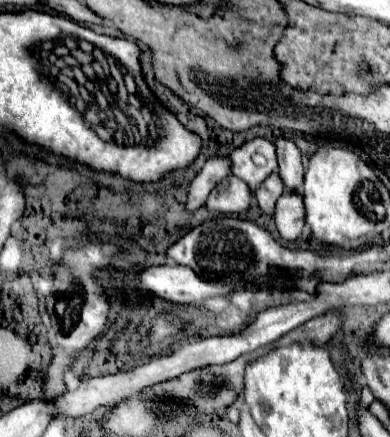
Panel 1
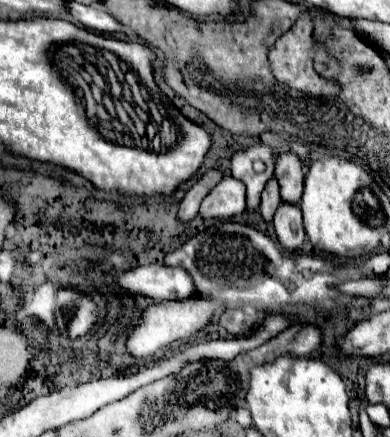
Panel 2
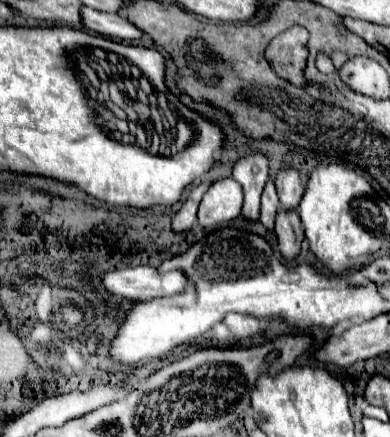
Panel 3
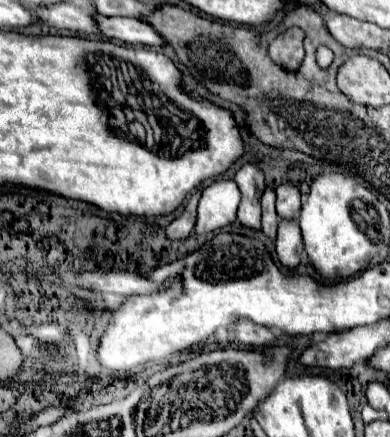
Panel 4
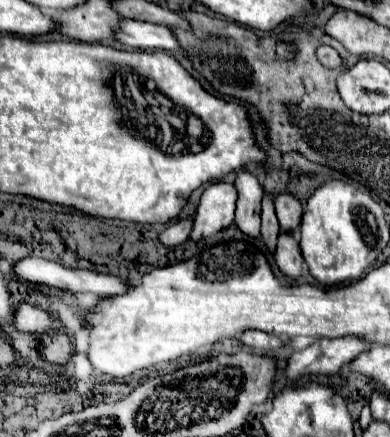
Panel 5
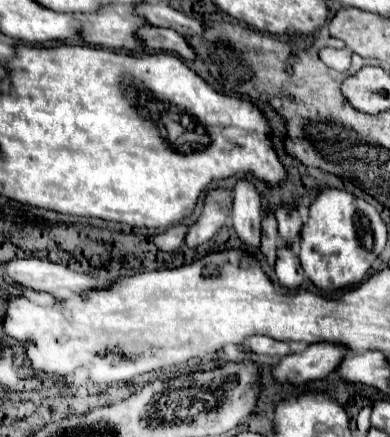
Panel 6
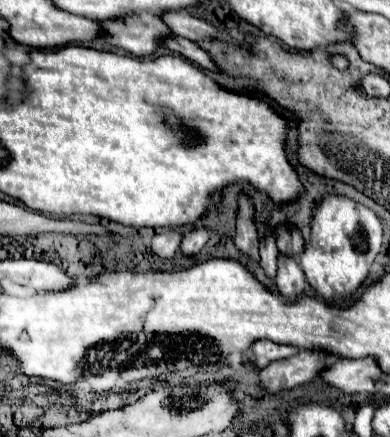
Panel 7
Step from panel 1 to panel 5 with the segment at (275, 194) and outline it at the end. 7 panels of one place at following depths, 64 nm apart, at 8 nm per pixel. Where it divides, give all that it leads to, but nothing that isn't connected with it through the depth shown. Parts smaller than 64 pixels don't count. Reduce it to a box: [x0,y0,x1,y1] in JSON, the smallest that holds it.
[262,196,280,252]

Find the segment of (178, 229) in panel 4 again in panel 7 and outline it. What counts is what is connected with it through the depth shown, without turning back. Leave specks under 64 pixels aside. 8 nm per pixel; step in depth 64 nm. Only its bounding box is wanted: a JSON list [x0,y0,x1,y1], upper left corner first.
[152,230,182,258]

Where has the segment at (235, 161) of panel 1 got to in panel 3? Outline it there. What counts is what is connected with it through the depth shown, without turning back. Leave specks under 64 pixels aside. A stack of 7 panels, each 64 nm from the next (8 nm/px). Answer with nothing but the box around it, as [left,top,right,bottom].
[232,154,268,220]

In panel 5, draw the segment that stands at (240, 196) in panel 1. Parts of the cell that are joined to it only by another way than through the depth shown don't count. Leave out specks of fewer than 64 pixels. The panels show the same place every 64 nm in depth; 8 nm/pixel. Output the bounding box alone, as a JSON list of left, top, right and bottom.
[190,182,236,242]

